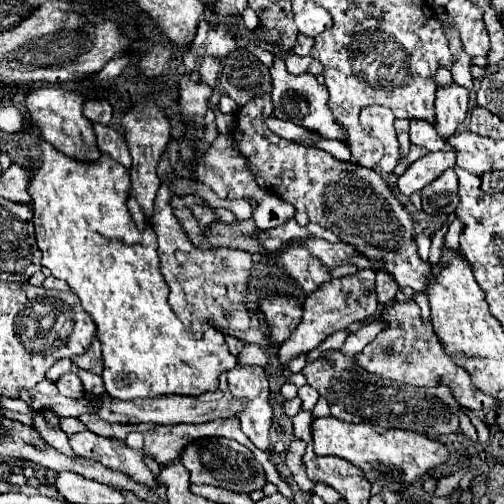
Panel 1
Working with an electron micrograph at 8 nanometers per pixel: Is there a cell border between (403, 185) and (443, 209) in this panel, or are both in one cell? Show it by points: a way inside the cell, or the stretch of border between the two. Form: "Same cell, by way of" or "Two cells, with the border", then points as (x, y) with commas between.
Two cells, with the border (419, 193), (428, 183), (438, 179), (444, 171), (453, 169)

